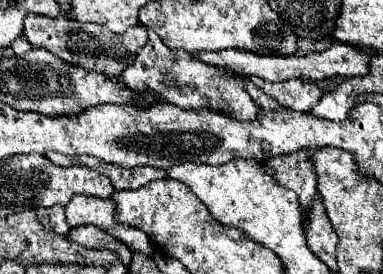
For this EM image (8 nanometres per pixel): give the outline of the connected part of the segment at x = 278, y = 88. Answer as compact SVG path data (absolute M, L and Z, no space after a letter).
M250 78L264 94L274 98L280 106L290 108L290 110L300 110L300 112L310 112L322 98L322 90L302 78L290 78L286 82L266 82L262 78Z

